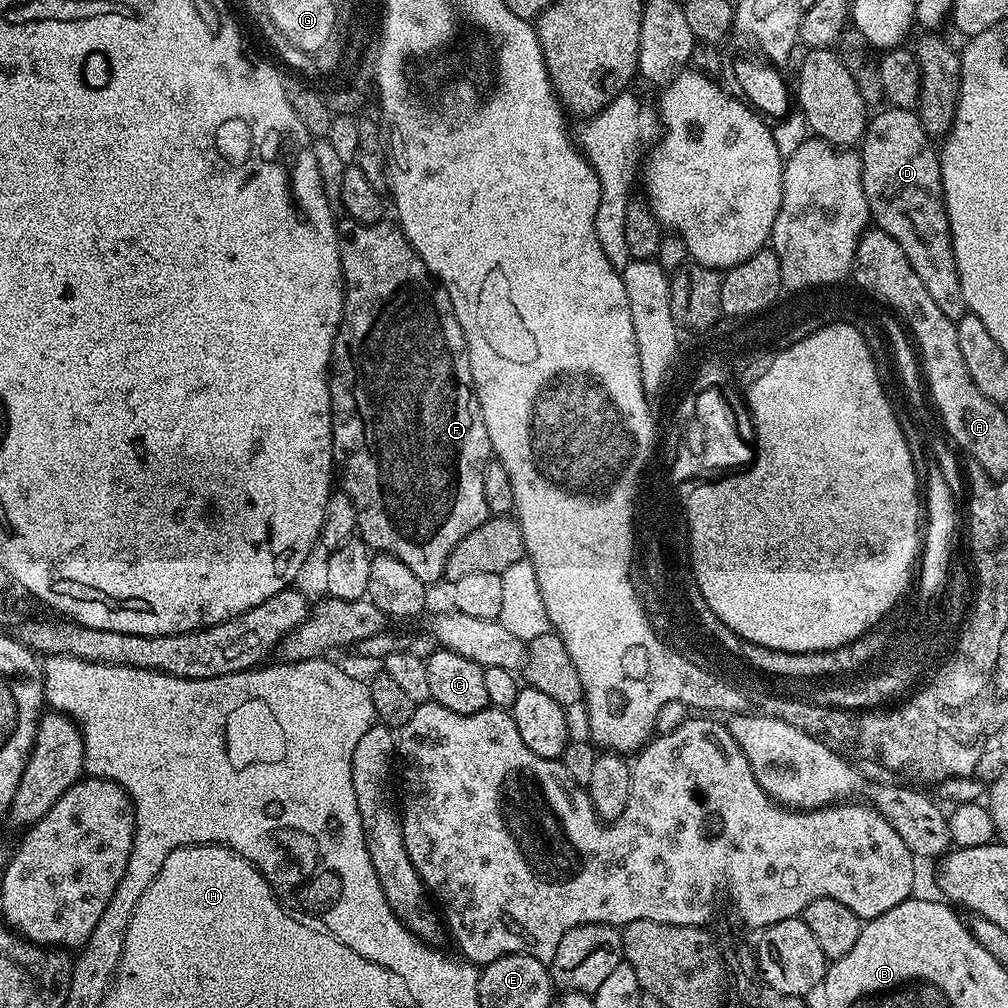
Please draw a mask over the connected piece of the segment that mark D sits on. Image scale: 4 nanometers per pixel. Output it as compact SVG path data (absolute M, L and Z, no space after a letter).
M885 107L885 112L880 112L871 117L868 129L864 131L864 138L858 145L860 169L862 170L862 190L866 194L868 214L871 223L880 228L898 246L902 246L902 254L906 254L906 262L914 266L914 274L922 286L930 294L931 300L937 304L938 310L946 314L953 322L969 315L966 298L962 298L962 284L958 282L960 268L954 262L954 246L950 234L951 222L944 209L944 187L940 173L940 154L933 137L922 126L919 115L911 108Z

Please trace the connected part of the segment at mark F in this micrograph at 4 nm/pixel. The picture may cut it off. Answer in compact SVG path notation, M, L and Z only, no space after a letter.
M344 218L336 225L340 273L344 276L344 316L340 320L340 329L336 332L336 341L332 347L328 377L328 393L332 399L332 463L339 487L350 498L350 502L354 502L359 539L377 553L398 558L398 562L406 562L406 567L413 572L414 578L421 580L425 586L432 586L435 580L444 580L446 562L454 546L458 546L458 542L462 542L462 538L466 538L470 530L482 526L489 519L486 494L482 494L482 474L492 456L492 447L486 426L480 417L476 389L472 387L468 344L464 340L462 326L458 326L450 294L429 272L426 262L422 262L399 227L395 223L388 223L360 224L356 220Z

